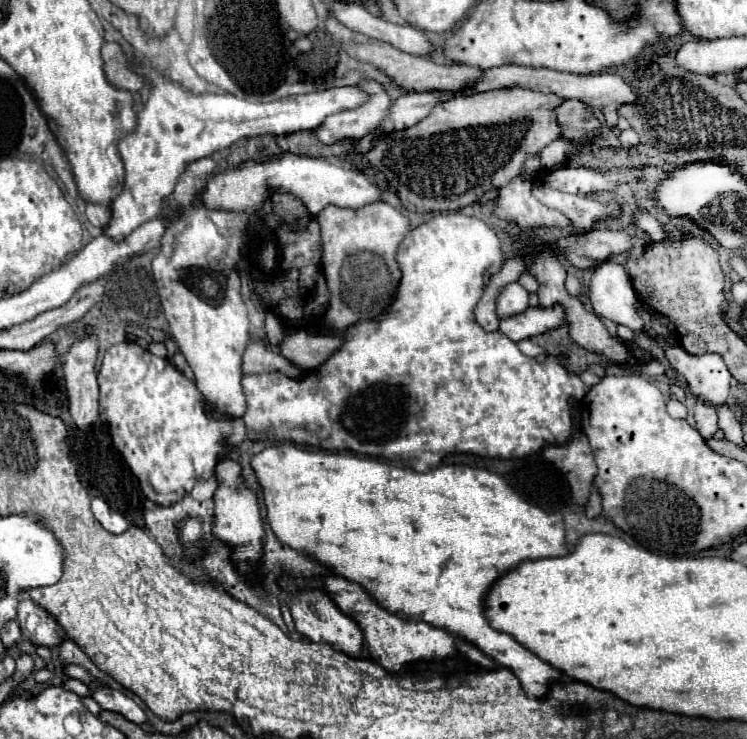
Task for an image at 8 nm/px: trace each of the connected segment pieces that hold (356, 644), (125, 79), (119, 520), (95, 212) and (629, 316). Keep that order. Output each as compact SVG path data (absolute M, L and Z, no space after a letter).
M307 589L301 593L293 593L289 599L289 609L295 621L295 629L297 633L301 633L307 641L311 643L327 643L331 645L331 649L345 653L347 657L357 659L361 655L361 647L363 647L363 633L357 627L357 623L353 619L349 619L347 615L343 615L335 603L329 599L327 593L319 591L319 589Z
M105 43L101 49L101 57L103 57L103 69L107 75L107 81L123 91L129 93L137 93L141 91L141 87L145 85L143 79L139 75L135 75L129 69L129 57L121 51L121 47L117 43Z
M95 497L95 499L91 501L91 511L93 511L95 519L97 519L109 533L123 533L123 531L129 529L127 519L125 519L121 513L113 511L113 509L111 509L103 499L99 499L99 497Z
M87 203L87 219L91 225L95 227L105 227L111 219L111 209L109 205L95 205L95 203Z
M607 259L593 269L589 283L589 299L599 317L627 325L631 331L643 331L643 319L635 311L635 291L623 265Z

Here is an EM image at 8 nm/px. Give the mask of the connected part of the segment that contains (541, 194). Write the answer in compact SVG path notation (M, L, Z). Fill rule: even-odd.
M541 183L533 185L533 193L537 195L537 199L541 199L541 203L545 203L547 207L559 209L563 215L567 215L573 223L573 229L577 233L589 231L593 221L609 215L613 217L617 213L617 205L603 205L591 197L582 197L582 195L571 195L571 193L561 193L555 191L551 187L545 187Z

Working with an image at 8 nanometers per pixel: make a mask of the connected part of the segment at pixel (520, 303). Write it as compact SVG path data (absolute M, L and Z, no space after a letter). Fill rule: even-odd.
M509 283L501 291L501 295L497 299L497 315L499 315L499 319L523 313L527 307L529 307L529 293L519 283Z

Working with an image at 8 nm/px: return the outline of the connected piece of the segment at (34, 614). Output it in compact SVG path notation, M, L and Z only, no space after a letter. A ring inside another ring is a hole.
M29 597L21 601L17 621L19 621L23 637L27 641L31 641L33 645L57 647L63 643L61 627L57 623L57 619Z

